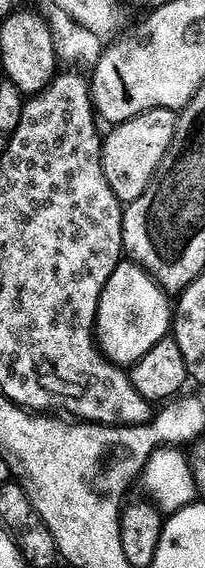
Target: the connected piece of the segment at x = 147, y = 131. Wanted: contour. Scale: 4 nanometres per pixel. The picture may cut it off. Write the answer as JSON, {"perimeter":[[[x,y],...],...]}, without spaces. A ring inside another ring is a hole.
{"perimeter":[[[154,109],[148,113],[137,115],[125,123],[114,126],[111,134],[106,134],[103,142],[103,170],[105,177],[109,179],[109,185],[113,187],[113,195],[117,195],[120,203],[130,203],[141,199],[141,195],[151,186],[155,180],[155,174],[163,165],[171,146],[176,144],[179,131],[179,117],[174,109]]]}

